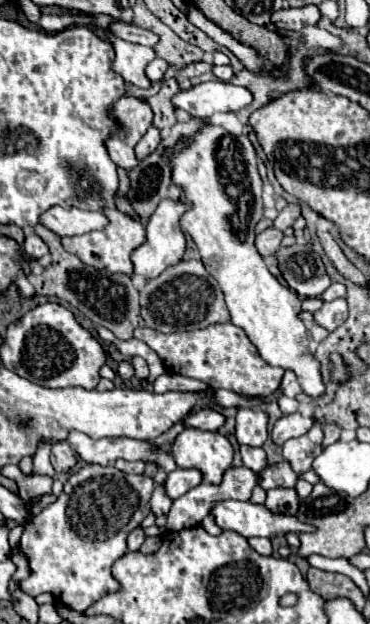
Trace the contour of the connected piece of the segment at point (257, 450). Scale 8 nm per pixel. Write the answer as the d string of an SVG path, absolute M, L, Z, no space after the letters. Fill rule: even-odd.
M241 445L241 457L243 457L243 465L249 467L257 475L267 467L267 455L265 455L265 451L261 447Z

